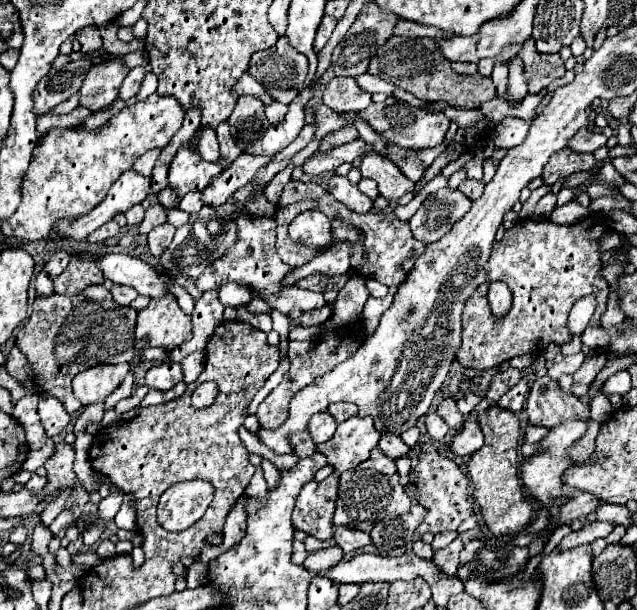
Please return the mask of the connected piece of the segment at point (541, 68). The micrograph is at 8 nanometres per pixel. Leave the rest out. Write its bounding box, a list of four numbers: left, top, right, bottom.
[497,38,565,94]

